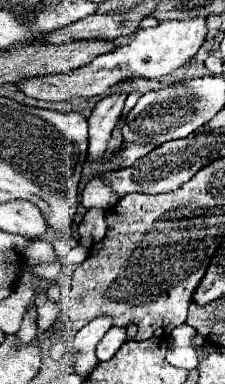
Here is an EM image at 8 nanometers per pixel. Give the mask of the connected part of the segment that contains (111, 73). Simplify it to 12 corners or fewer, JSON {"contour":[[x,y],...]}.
{"contour":[[205,16],[137,30],[87,66],[17,88],[37,100],[101,96],[135,76],[161,80],[187,64]]}

